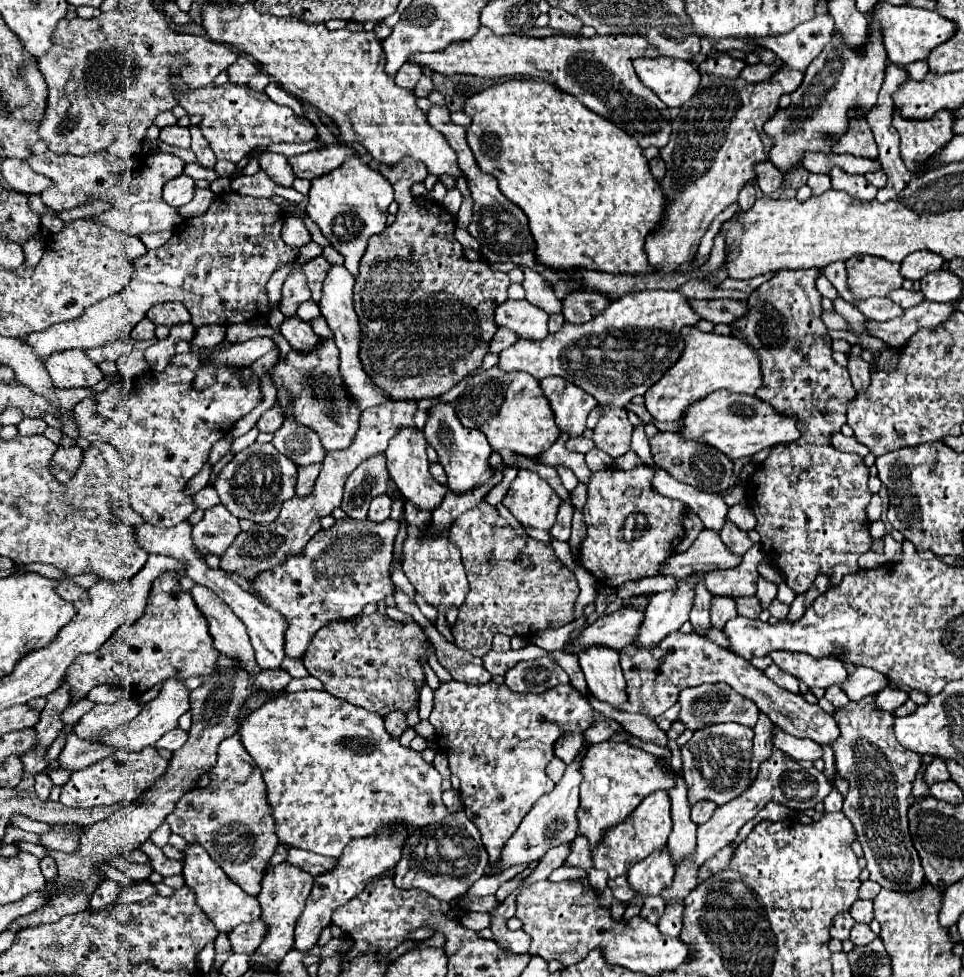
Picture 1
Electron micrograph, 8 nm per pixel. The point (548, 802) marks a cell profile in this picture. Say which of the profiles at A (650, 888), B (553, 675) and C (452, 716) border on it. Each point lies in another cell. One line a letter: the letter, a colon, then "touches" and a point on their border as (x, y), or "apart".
A: apart
B: apart
C: touches (519, 824)

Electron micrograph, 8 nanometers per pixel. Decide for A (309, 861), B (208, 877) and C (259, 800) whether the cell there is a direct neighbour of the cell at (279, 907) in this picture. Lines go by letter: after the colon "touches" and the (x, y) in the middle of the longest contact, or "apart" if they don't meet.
A: touches (301, 868)
B: touches (259, 906)
C: touches (261, 882)

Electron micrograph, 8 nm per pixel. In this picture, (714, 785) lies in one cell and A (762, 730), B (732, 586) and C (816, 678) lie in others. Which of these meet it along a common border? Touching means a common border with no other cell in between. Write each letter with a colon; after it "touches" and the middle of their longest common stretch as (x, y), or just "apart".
A: touches (750, 756)
B: apart
C: apart

